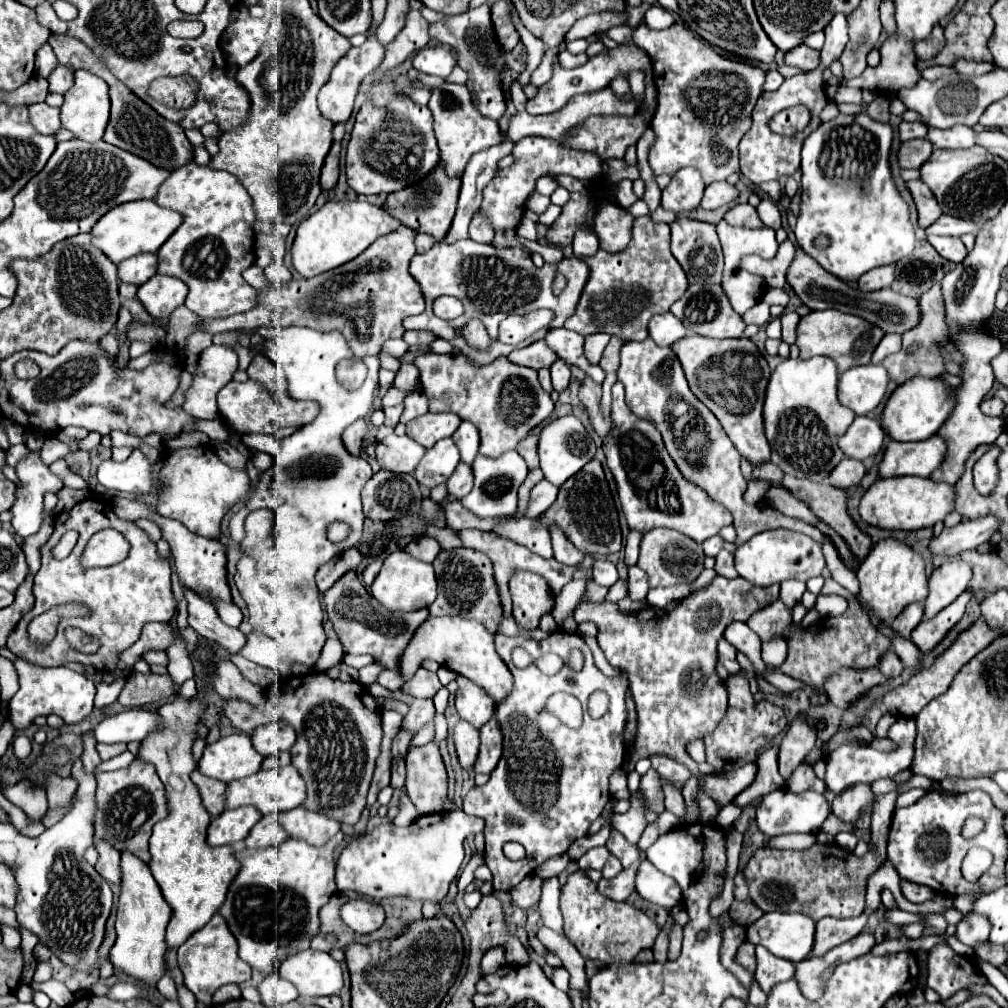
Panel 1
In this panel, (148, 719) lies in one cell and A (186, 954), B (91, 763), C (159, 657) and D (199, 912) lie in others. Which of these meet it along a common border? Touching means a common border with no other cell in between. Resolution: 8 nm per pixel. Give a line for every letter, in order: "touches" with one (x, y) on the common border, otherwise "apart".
A: apart
B: touches (92, 737)
C: apart
D: touches (156, 726)

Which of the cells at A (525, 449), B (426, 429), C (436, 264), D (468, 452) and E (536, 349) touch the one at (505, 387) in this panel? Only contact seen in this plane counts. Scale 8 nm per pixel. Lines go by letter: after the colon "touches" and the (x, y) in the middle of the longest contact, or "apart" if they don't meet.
A: touches (521, 440)
B: touches (447, 411)
C: touches (478, 363)
D: touches (478, 431)
E: touches (520, 364)

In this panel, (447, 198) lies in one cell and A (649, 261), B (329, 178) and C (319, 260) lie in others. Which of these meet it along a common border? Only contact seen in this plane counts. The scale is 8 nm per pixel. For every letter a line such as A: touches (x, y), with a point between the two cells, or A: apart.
A: apart
B: apart
C: touches (392, 214)

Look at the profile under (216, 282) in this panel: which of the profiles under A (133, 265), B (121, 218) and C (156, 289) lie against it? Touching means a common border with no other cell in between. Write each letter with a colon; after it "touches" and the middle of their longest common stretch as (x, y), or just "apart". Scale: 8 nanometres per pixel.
A: touches (158, 261)
B: touches (176, 228)
C: touches (178, 277)

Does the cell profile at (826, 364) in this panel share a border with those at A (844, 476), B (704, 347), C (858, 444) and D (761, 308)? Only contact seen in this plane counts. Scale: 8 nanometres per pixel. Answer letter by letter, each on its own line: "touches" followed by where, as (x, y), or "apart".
A: touches (835, 466)
B: touches (763, 419)
C: touches (842, 436)
D: apart

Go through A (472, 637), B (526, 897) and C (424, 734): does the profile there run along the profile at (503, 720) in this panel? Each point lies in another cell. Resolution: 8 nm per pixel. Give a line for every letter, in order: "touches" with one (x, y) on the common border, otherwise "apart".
A: touches (507, 668)
B: touches (522, 880)
C: apart

